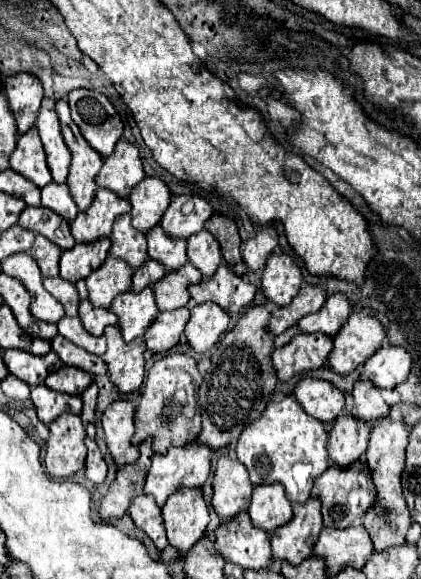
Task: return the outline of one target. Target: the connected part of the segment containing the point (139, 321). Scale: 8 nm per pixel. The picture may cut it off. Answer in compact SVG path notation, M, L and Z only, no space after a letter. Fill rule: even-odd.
M145 288L141 292L125 292L117 296L111 302L111 310L119 318L119 328L123 332L125 342L143 336L159 314L151 288Z

